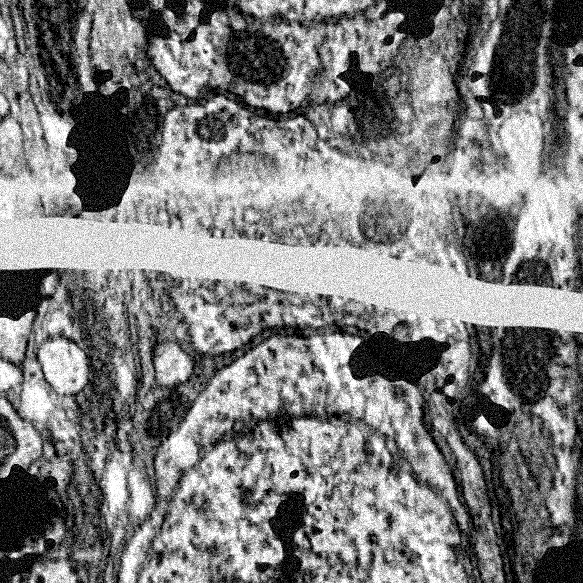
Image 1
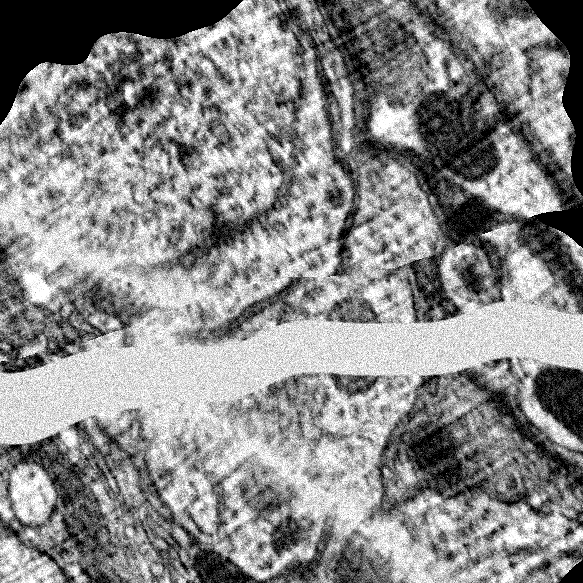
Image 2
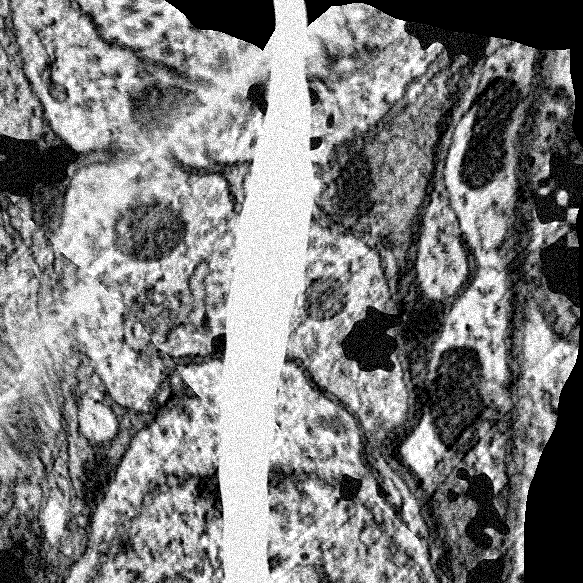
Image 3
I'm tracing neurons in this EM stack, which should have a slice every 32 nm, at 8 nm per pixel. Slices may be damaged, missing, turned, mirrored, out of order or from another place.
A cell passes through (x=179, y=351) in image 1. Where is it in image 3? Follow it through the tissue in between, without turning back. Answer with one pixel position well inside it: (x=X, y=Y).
(x=98, y=422)

